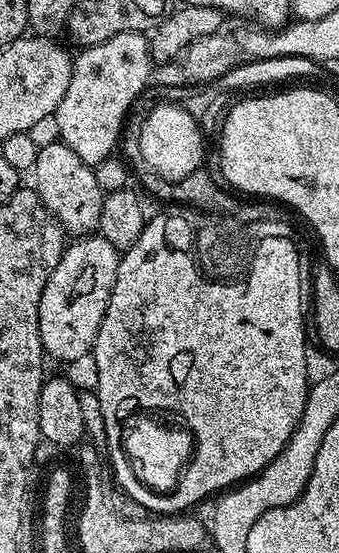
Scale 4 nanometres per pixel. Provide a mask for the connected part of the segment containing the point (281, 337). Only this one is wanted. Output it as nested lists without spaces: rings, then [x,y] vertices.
[[[152,215],[148,219],[147,224],[141,230],[141,238],[137,238],[137,242],[133,242],[133,246],[126,249],[120,255],[119,269],[117,270],[117,282],[113,282],[113,290],[109,298],[109,306],[105,310],[105,318],[101,318],[101,330],[97,330],[97,338],[95,339],[95,346],[93,349],[93,361],[95,360],[95,383],[93,389],[96,395],[100,397],[103,403],[103,413],[107,418],[113,418],[119,411],[122,410],[123,404],[139,403],[143,408],[172,408],[177,415],[180,416],[182,423],[185,425],[187,431],[194,436],[194,455],[193,459],[182,472],[182,477],[175,488],[179,492],[179,500],[165,500],[165,508],[168,513],[179,514],[179,502],[181,500],[191,500],[195,503],[195,492],[203,492],[201,497],[197,496],[197,506],[202,505],[208,498],[214,497],[216,494],[222,493],[224,490],[230,490],[243,483],[244,480],[250,480],[251,477],[256,476],[257,473],[269,466],[269,462],[273,462],[273,458],[277,458],[277,454],[281,454],[281,450],[289,442],[289,438],[293,434],[293,430],[299,424],[299,420],[303,417],[303,411],[307,405],[307,390],[309,387],[309,379],[307,380],[307,332],[303,329],[303,300],[305,304],[305,276],[299,273],[301,266],[301,254],[293,254],[293,246],[291,246],[291,260],[267,260],[261,258],[265,256],[265,252],[261,254],[253,254],[250,257],[251,273],[247,276],[247,281],[244,284],[219,284],[214,279],[210,280],[206,286],[199,281],[199,276],[195,276],[195,272],[191,272],[191,264],[187,264],[187,260],[183,260],[183,256],[179,256],[179,252],[171,252],[171,248],[167,248],[167,244],[163,244],[163,224],[159,224],[159,220]]]

